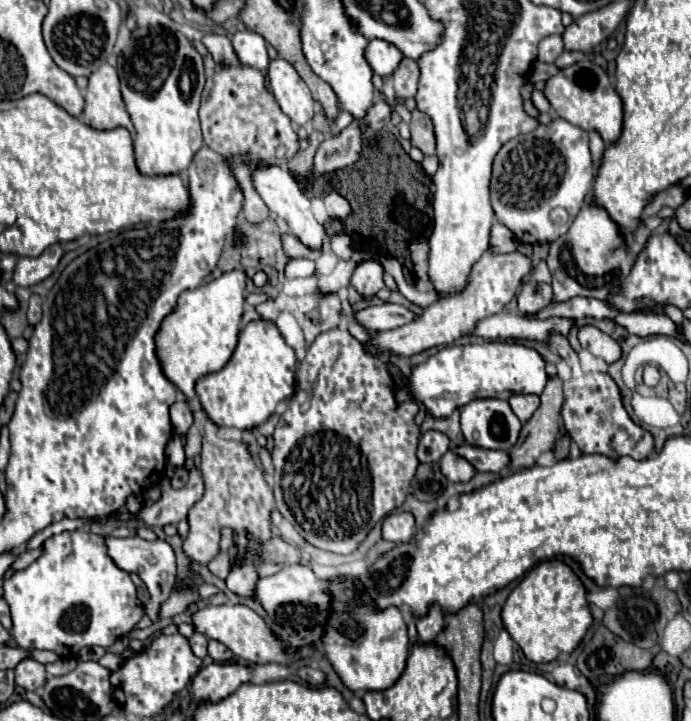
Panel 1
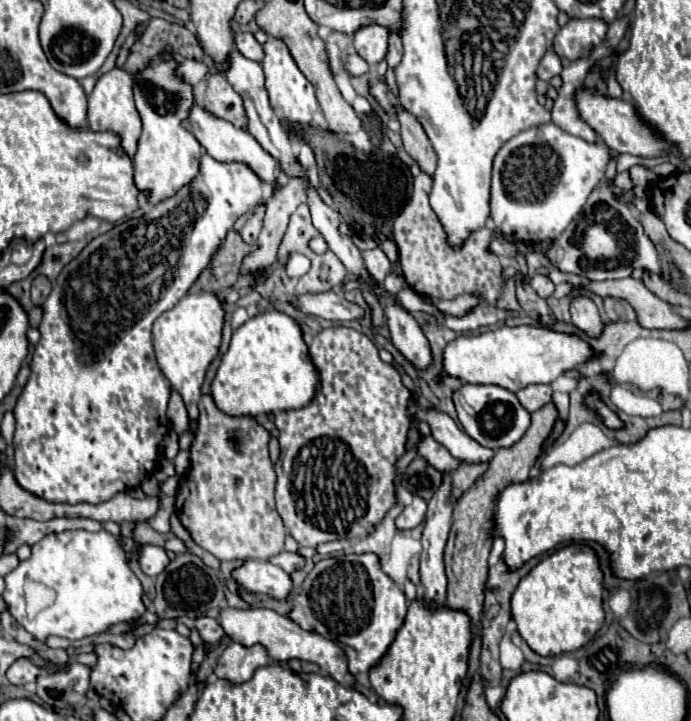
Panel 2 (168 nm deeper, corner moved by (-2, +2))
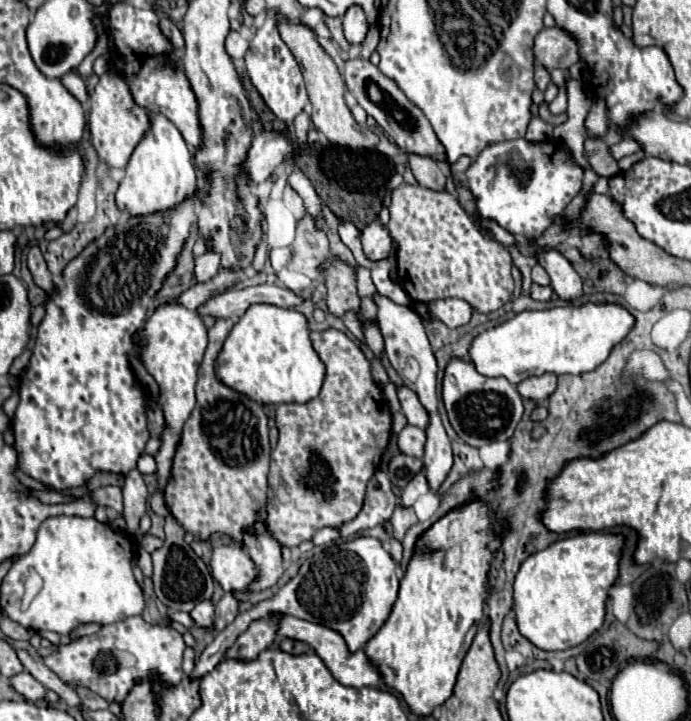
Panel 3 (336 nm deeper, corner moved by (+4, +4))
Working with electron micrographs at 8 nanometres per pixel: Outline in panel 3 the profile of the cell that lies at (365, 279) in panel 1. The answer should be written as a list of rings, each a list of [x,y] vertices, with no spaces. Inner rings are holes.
[[[369,224],[361,232],[361,242],[363,242],[363,252],[369,260],[379,262],[387,258],[389,248],[391,248],[391,236],[381,224]]]

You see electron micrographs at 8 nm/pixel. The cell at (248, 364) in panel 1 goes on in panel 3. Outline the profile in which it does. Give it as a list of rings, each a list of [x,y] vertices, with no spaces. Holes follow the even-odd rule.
[[[253,304],[231,328],[215,360],[215,374],[219,382],[255,402],[285,404],[313,400],[321,390],[325,366],[311,346],[307,318],[301,312]]]

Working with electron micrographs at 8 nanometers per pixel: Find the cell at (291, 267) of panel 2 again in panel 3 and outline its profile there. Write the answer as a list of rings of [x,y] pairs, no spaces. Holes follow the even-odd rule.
[[[273,248],[271,250],[271,264],[273,264],[273,270],[275,272],[281,272],[287,264],[289,264],[289,260],[291,260],[291,256],[293,256],[293,250],[291,248]]]

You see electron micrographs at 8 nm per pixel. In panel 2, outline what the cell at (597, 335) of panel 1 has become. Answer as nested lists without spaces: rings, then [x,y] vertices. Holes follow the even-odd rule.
[[[573,294],[573,300],[571,300],[571,308],[569,310],[571,310],[573,324],[579,330],[583,330],[589,336],[599,336],[601,334],[603,322],[599,318],[599,312],[597,312],[595,302],[589,296],[585,296],[585,294]]]

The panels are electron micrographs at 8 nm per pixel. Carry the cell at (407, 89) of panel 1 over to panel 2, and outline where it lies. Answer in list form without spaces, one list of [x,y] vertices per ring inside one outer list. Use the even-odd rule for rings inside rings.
[[[390,31],[389,35],[389,50],[387,50],[387,64],[391,68],[395,68],[399,62],[401,62],[401,56],[403,56],[403,46],[401,46],[401,38]]]

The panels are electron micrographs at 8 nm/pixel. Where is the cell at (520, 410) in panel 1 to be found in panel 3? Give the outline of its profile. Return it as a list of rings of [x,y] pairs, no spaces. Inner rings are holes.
[[[547,374],[547,376],[533,376],[523,380],[517,390],[523,398],[527,400],[535,400],[535,402],[543,402],[547,400],[557,388],[557,376],[555,374]]]

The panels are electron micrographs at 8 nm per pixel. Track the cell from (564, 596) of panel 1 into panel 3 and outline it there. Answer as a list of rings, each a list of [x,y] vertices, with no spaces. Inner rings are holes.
[[[587,532],[565,540],[557,540],[541,552],[531,554],[519,568],[515,578],[515,616],[519,632],[539,650],[567,650],[585,642],[595,630],[601,628],[605,618],[607,590],[617,578],[617,564],[621,556],[623,538],[617,534]]]

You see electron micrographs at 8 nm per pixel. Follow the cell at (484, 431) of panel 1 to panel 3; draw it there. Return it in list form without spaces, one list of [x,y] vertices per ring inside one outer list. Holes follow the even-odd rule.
[[[453,358],[443,378],[443,402],[451,426],[471,446],[509,440],[523,418],[523,400],[513,384],[503,378],[481,376],[469,360]]]

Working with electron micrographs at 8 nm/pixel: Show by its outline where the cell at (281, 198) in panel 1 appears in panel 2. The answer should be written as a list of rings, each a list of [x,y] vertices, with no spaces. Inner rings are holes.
[[[197,102],[193,104],[193,108],[189,110],[189,116],[185,118],[185,122],[181,122],[181,126],[185,126],[185,130],[189,130],[197,140],[199,144],[205,148],[205,152],[209,156],[213,156],[217,162],[245,162],[251,166],[251,170],[267,184],[275,186],[275,168],[277,168],[277,162],[273,156],[269,156],[261,146],[259,142],[247,132],[247,130],[241,130],[241,128],[235,128],[231,122],[225,122],[221,118],[213,118],[213,114],[209,114],[205,108],[201,108]]]

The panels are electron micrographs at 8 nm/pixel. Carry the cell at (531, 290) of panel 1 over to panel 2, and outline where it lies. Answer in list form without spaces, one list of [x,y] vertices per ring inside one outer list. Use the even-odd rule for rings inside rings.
[[[537,274],[537,276],[531,278],[531,286],[533,286],[533,290],[535,290],[541,298],[549,298],[549,296],[553,294],[553,290],[555,290],[553,282],[551,282],[547,276],[541,276],[541,274]]]

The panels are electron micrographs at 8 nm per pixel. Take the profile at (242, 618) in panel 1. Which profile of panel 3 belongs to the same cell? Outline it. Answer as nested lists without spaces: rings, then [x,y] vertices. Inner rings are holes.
[[[283,616],[279,620],[279,628],[277,628],[277,636],[279,638],[289,638],[289,640],[297,640],[297,642],[305,642],[323,662],[325,666],[331,670],[333,678],[337,682],[341,682],[343,686],[353,686],[353,688],[365,688],[365,686],[377,686],[381,676],[375,672],[375,668],[369,664],[367,656],[363,650],[355,654],[351,654],[347,650],[347,644],[343,640],[343,636],[339,636],[339,632],[331,632],[331,628],[323,628],[321,624],[311,624],[307,620],[299,620],[295,616]]]

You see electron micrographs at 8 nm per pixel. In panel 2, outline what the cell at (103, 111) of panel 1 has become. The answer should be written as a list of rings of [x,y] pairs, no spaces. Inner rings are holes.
[[[113,68],[111,72],[103,74],[91,96],[89,96],[89,128],[93,132],[115,132],[121,136],[121,148],[125,150],[125,154],[129,154],[129,158],[133,158],[135,150],[137,150],[137,142],[141,136],[141,118],[139,112],[135,108],[133,102],[133,78],[121,70],[121,68]]]

